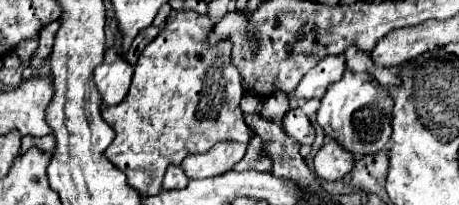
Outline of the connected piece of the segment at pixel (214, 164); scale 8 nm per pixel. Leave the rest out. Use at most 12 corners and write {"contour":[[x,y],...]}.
{"contour":[[215,143],[181,167],[189,179],[217,177],[233,169],[247,145]]}

